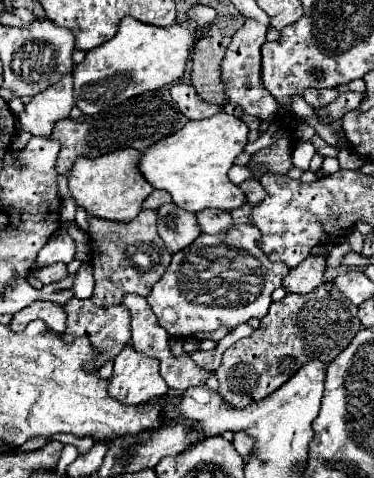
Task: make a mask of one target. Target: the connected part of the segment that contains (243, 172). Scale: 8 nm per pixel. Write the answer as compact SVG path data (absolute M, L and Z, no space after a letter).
M234 165L228 172L229 179L236 185L242 184L246 179L253 177L254 175L261 175L266 171L264 165L256 167L256 169L250 169L248 167Z

